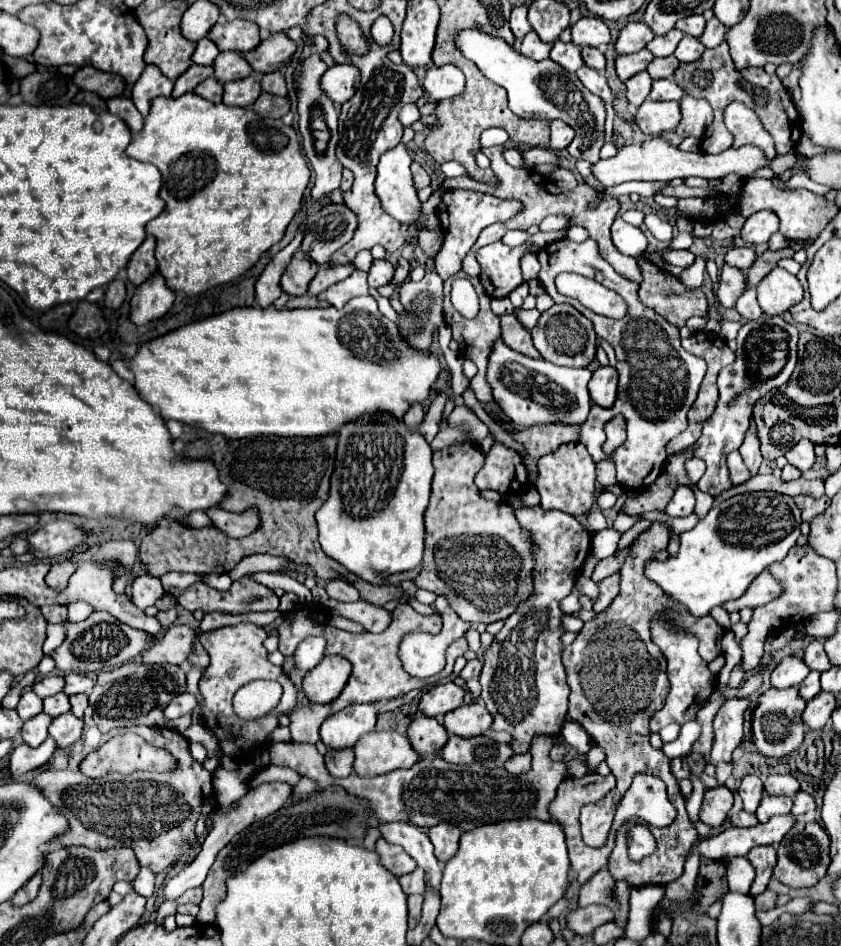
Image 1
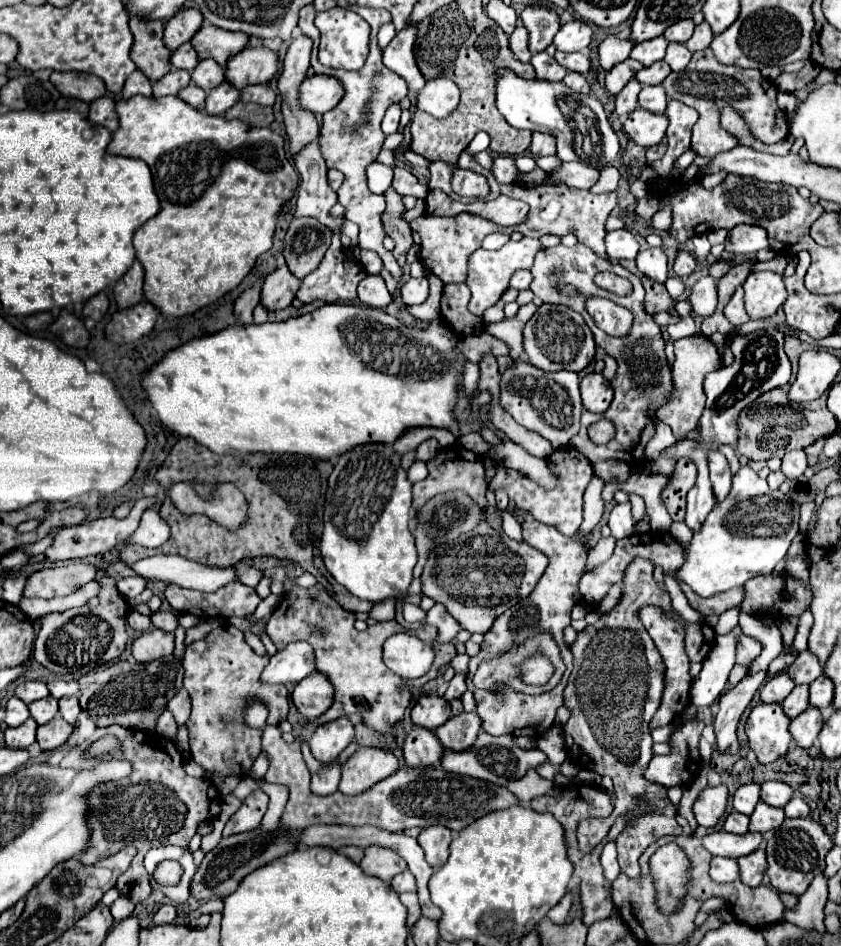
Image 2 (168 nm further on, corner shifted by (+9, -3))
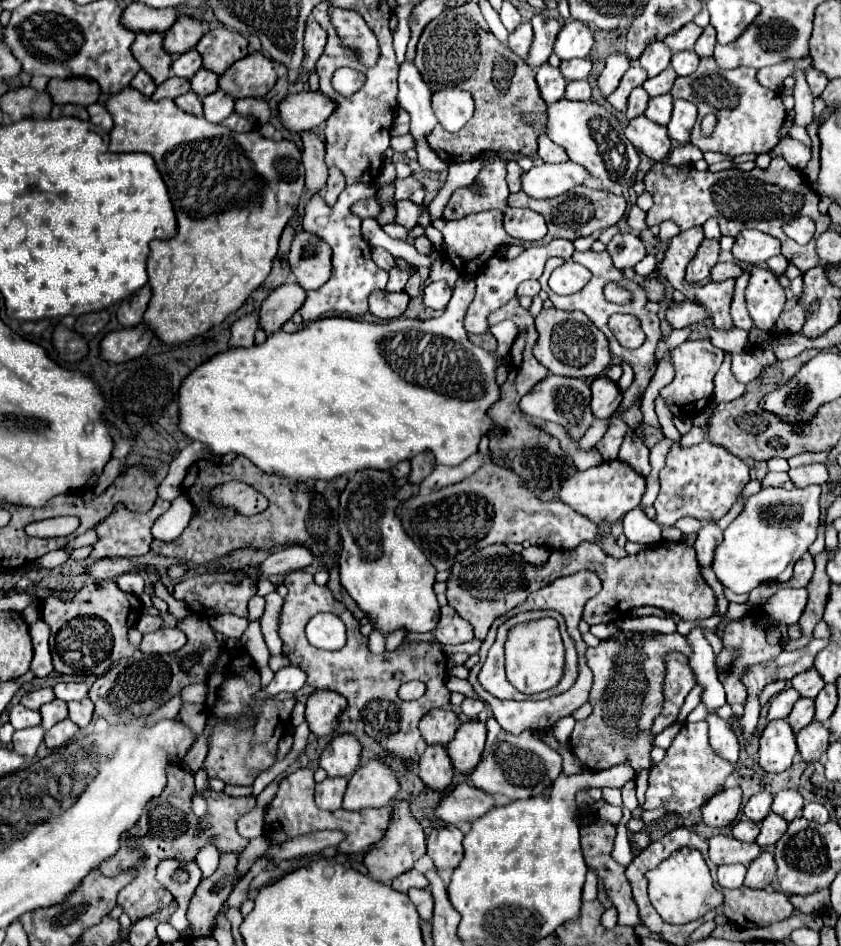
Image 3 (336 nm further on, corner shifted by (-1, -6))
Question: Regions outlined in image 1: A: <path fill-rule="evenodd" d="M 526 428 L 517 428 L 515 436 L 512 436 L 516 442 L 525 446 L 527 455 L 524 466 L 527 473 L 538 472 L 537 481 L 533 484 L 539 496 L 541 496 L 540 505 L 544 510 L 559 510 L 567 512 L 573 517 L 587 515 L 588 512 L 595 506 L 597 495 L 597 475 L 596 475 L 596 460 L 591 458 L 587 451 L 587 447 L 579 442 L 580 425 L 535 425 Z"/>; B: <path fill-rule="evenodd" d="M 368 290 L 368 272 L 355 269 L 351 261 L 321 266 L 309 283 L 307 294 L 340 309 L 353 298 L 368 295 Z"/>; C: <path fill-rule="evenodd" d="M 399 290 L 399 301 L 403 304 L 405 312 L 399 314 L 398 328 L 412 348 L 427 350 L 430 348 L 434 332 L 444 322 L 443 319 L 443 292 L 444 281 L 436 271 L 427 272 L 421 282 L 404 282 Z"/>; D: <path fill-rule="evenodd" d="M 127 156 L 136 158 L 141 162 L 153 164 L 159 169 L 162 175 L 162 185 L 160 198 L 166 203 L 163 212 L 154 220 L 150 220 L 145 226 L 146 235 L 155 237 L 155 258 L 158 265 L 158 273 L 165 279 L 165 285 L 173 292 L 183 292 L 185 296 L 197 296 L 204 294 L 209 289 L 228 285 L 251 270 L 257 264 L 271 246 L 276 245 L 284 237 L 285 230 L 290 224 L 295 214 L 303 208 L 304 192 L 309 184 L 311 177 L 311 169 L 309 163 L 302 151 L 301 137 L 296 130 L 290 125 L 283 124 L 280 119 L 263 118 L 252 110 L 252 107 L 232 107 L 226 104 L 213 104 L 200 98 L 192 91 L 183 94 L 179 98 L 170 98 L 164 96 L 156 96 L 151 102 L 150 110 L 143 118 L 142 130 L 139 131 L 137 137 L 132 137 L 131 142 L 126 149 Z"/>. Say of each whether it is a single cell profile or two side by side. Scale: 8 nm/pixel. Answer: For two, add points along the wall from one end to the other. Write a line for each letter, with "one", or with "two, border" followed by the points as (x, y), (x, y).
A: two, border (578, 441), (561, 443), (552, 451), (543, 455), (537, 461), (538, 471)
B: two, border (355, 269), (346, 277), (323, 289), (316, 297)
C: one
D: one

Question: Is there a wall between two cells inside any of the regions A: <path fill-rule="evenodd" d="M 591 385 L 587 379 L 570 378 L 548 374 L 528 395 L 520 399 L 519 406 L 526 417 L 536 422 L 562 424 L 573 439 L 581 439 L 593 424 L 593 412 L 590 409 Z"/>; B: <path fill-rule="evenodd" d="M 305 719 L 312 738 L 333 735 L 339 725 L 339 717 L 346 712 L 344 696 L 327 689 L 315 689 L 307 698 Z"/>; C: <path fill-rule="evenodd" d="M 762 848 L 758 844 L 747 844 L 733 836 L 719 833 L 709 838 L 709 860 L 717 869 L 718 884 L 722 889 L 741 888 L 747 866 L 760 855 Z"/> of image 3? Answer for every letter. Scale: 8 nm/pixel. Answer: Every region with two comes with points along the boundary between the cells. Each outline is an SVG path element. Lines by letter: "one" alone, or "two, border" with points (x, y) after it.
A: one
B: one
C: two, border (718, 866), (729, 863), (741, 863), (746, 866)

